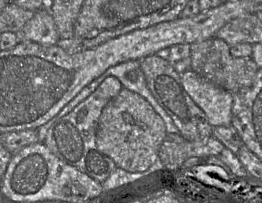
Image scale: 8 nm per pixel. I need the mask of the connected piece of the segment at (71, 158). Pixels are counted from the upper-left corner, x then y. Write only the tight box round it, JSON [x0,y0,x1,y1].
[44,77,122,183]

